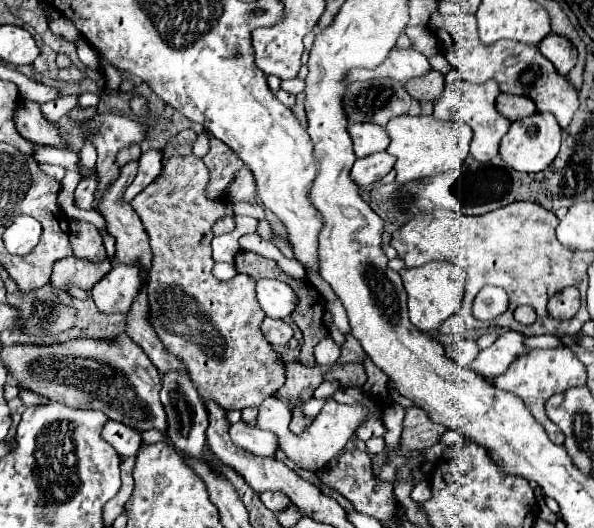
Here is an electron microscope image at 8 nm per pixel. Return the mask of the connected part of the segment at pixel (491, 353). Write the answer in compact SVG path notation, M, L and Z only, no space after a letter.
M505 331L503 335L497 337L497 341L483 349L479 353L479 357L469 365L473 371L477 371L479 375L493 379L501 373L505 373L505 369L521 355L529 353L531 347L527 347L527 335L521 331Z

